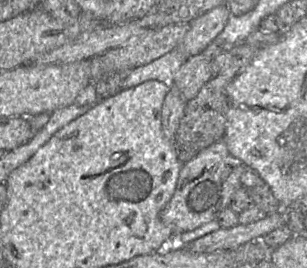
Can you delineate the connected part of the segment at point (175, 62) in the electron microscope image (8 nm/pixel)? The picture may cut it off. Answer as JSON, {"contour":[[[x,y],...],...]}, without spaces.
{"contour":[[[174,49],[152,62],[132,69],[120,90],[126,90],[148,80],[169,82],[188,57],[179,49]]]}

